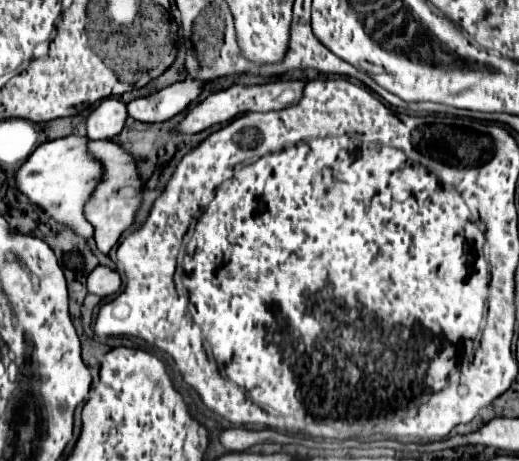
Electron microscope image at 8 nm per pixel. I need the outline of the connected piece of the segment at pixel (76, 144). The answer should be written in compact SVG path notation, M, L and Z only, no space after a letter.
M65 136L51 142L41 144L29 160L17 170L17 188L29 196L35 204L39 204L47 214L51 214L57 222L73 228L79 236L93 238L93 224L85 218L85 204L101 182L105 170L101 162L93 154L89 154L89 138L87 136Z

